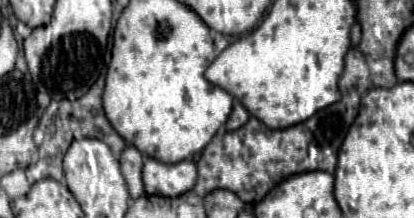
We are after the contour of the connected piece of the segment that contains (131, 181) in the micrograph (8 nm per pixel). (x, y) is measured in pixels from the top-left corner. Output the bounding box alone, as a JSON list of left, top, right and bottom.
[120,145,144,199]

